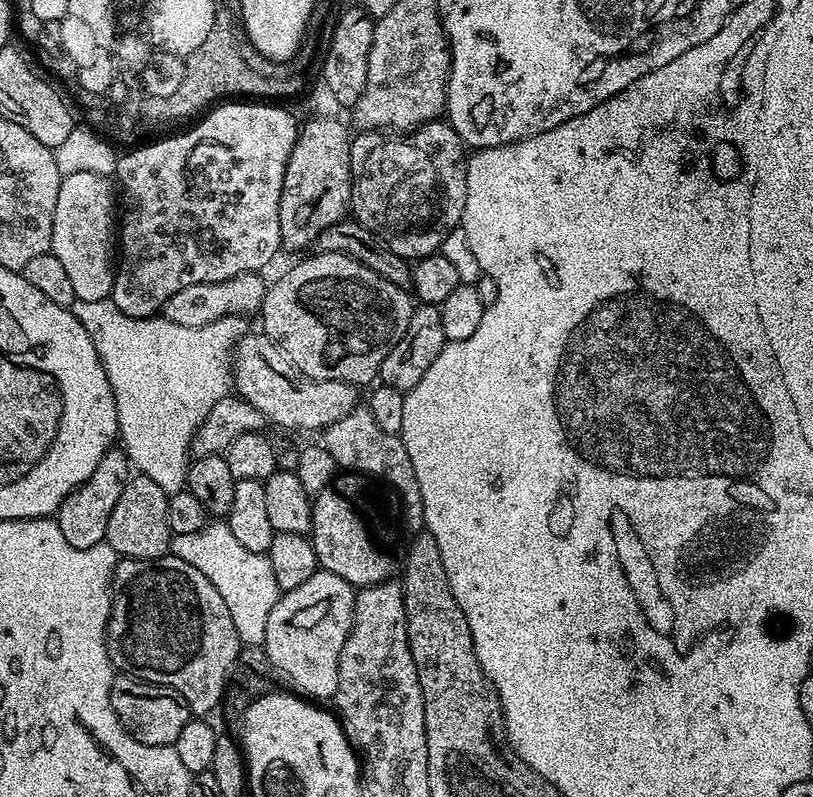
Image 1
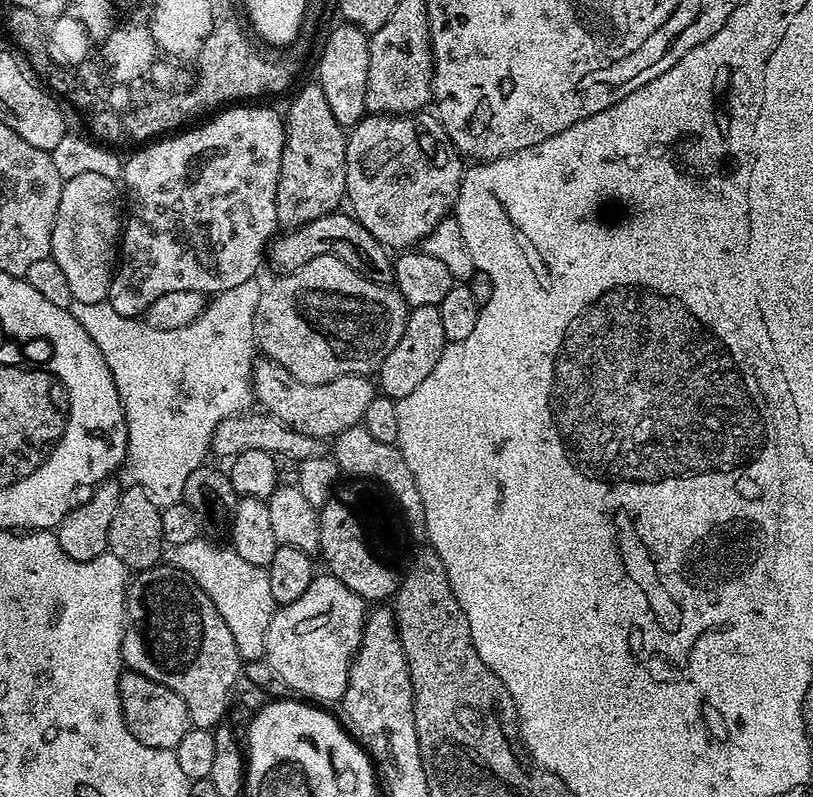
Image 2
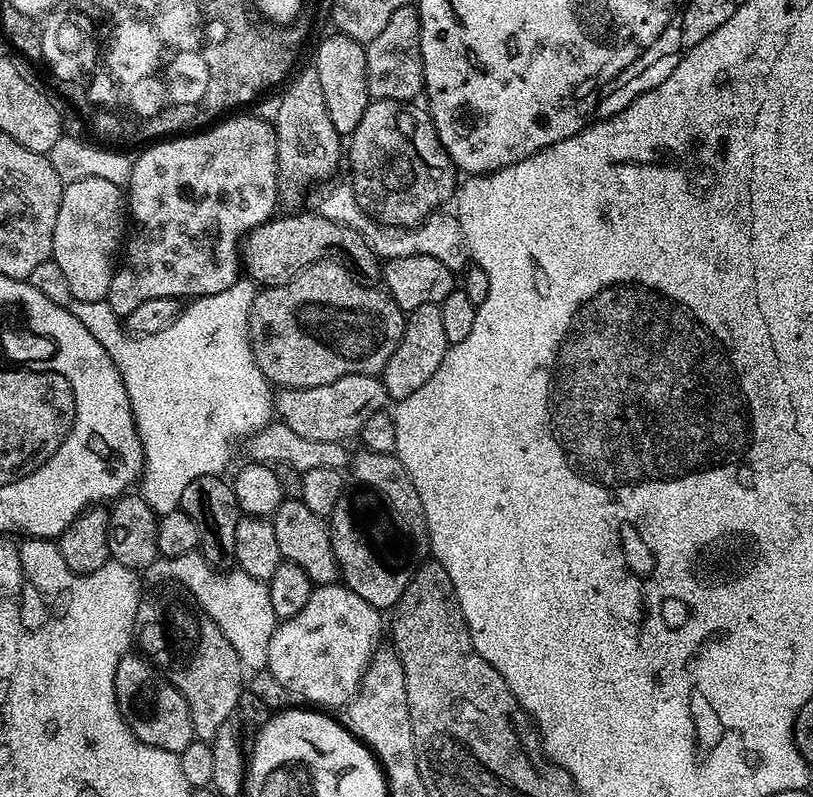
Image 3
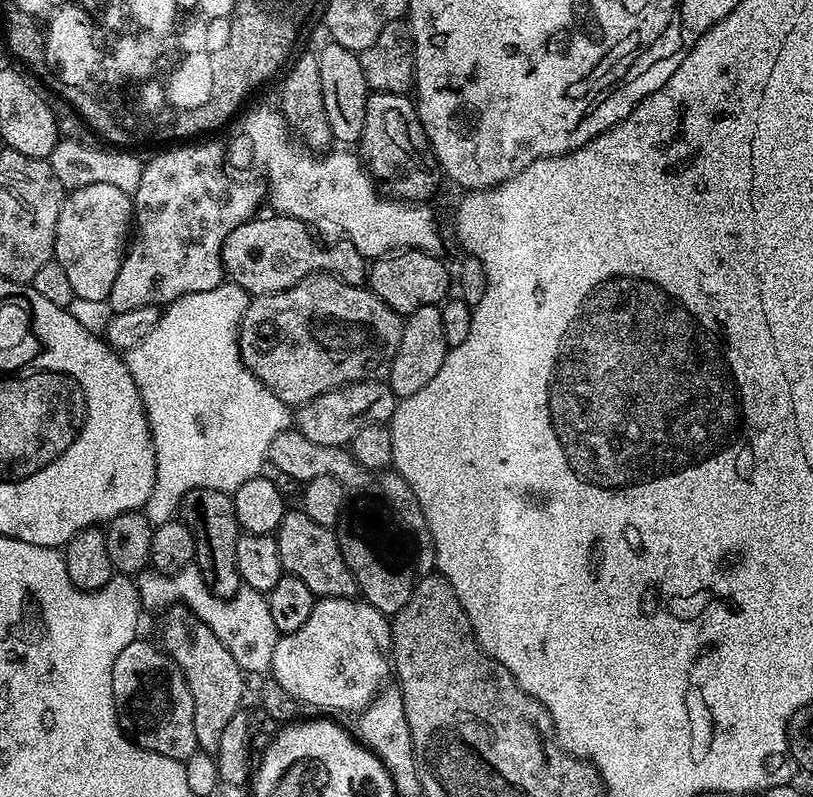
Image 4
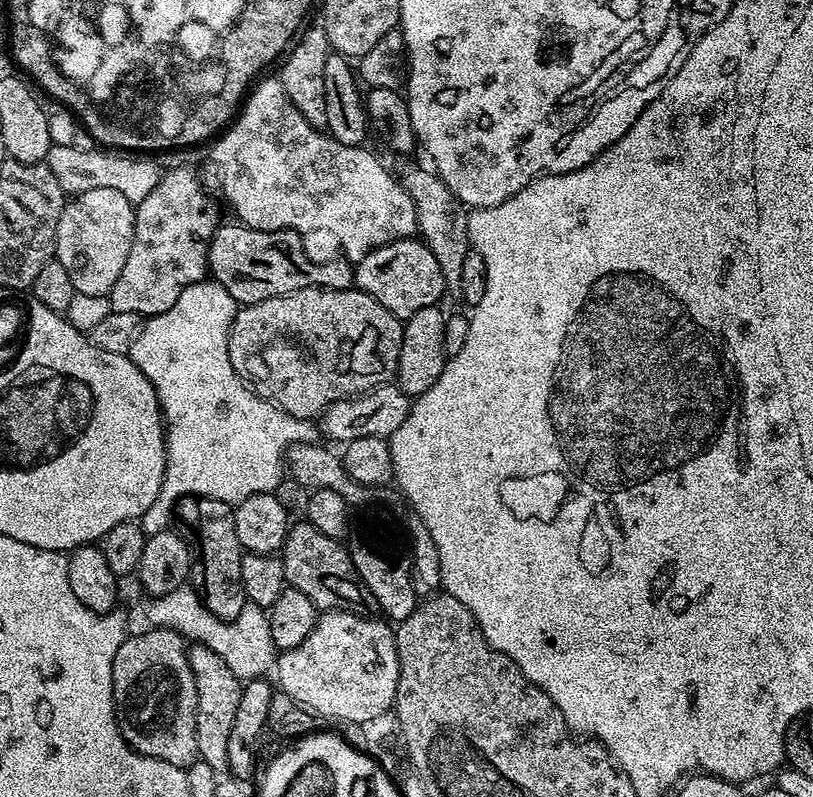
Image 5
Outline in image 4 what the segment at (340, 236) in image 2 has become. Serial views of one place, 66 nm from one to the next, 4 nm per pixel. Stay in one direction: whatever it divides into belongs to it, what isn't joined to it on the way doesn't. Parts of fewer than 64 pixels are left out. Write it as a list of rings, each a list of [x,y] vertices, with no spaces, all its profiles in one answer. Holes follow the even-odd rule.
[[[279,214],[267,215],[248,220],[242,226],[230,230],[230,236],[222,246],[225,277],[231,283],[242,286],[249,297],[265,296],[293,288],[298,282],[302,282],[302,278],[314,272],[330,272],[350,286],[363,288],[367,285],[369,261],[351,242],[340,238],[337,239],[337,244],[323,248],[312,237],[313,229],[303,220]]]

